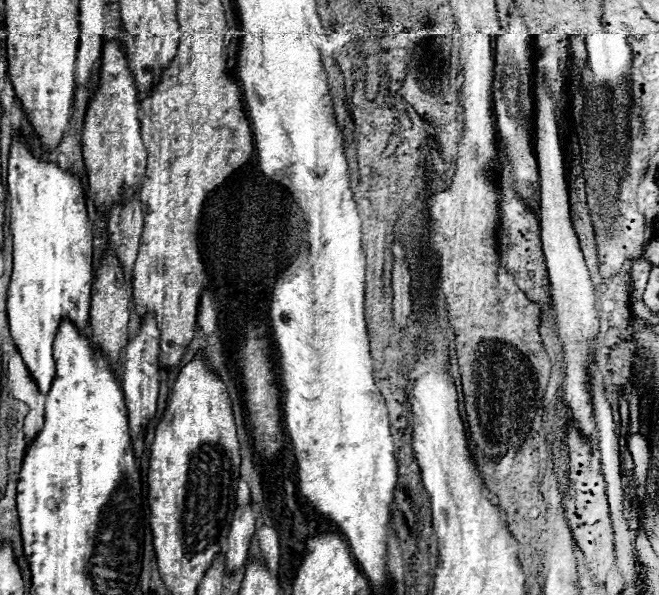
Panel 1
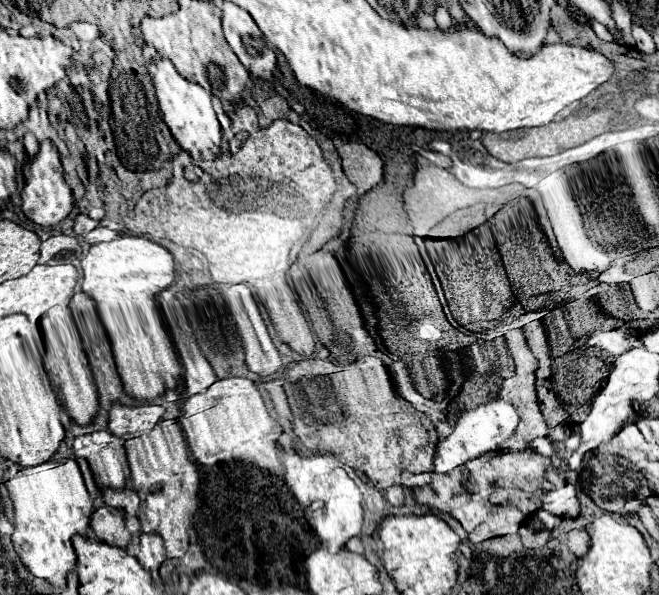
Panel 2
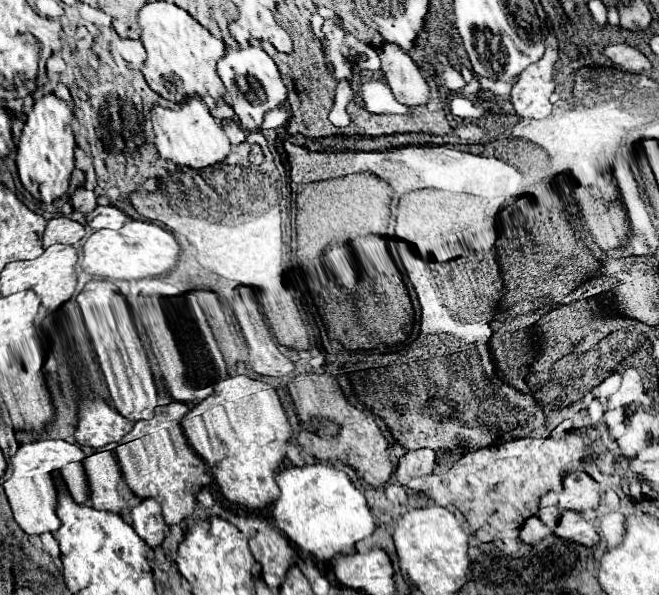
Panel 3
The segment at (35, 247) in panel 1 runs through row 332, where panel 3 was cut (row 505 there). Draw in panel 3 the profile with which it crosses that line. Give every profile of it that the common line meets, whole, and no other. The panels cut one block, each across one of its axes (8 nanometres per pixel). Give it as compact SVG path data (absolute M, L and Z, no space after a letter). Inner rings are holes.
M38 440L38 442L22 444L18 448L18 452L10 458L12 476L2 486L12 506L14 518L24 532L28 534L52 532L54 534L60 528L60 518L56 516L57 490L53 474L50 472L66 466L60 473L62 473L65 484L68 484L72 498L78 504L84 504L88 500L88 482L86 482L86 474L81 463L84 458L86 454L82 452L82 448L66 440Z

